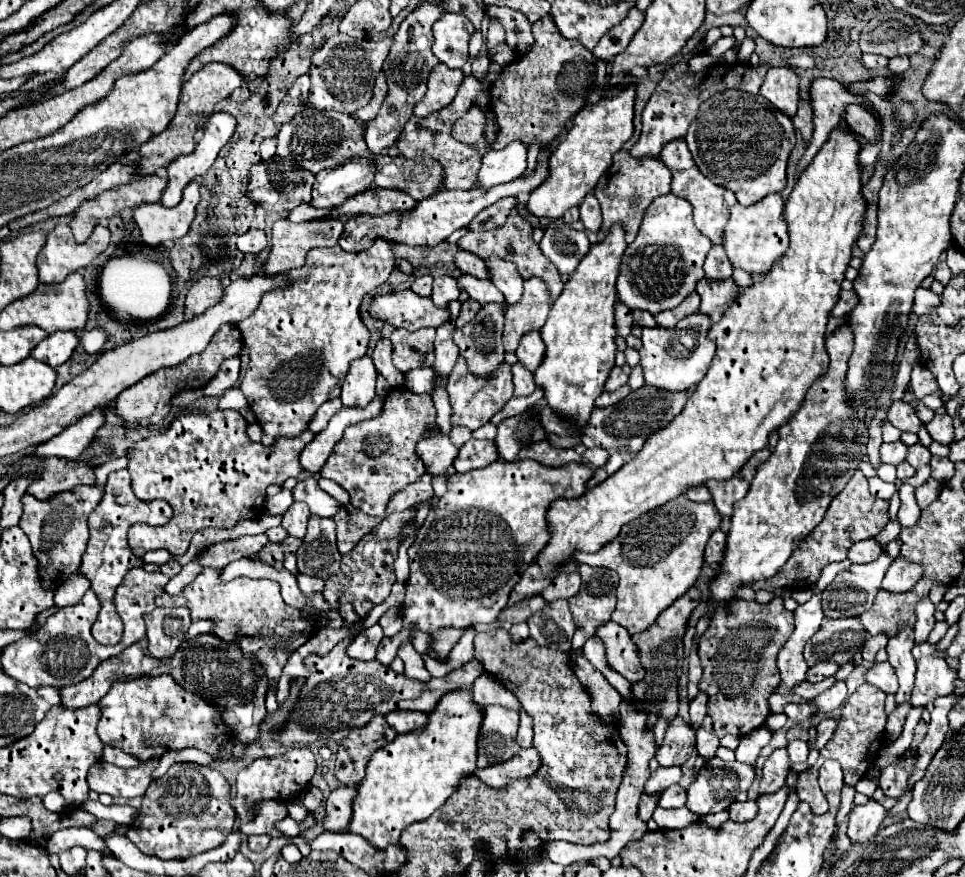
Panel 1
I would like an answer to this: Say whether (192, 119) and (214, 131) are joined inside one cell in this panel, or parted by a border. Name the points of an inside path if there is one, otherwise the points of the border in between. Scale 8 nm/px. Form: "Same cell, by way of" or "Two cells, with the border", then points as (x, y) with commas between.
Two cells, with the border (200, 133), (202, 126), (204, 125), (204, 122), (207, 121), (207, 119), (211, 117), (211, 115), (214, 115), (216, 113)

